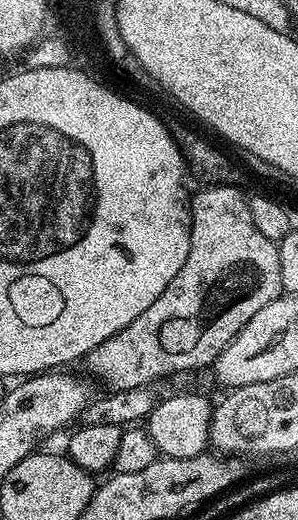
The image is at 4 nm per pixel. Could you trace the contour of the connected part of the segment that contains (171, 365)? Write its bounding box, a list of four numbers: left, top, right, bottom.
[86,185,282,392]

